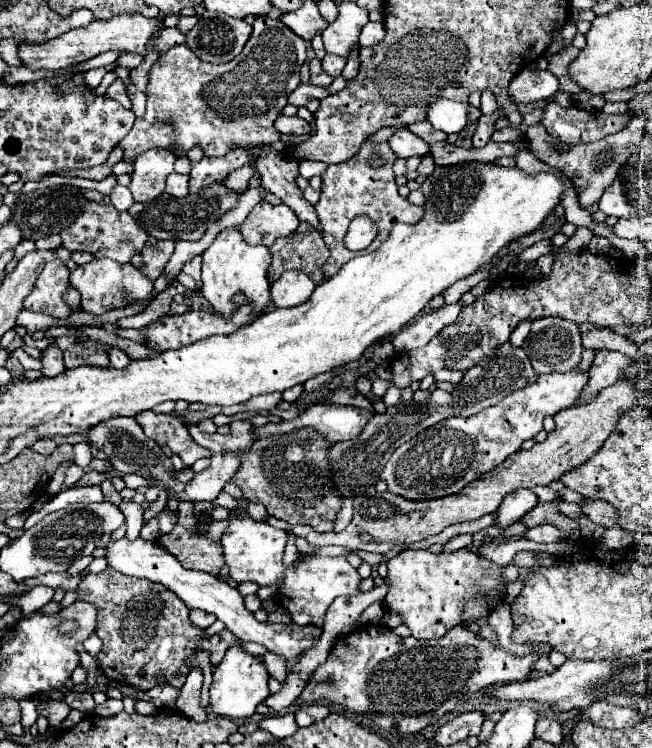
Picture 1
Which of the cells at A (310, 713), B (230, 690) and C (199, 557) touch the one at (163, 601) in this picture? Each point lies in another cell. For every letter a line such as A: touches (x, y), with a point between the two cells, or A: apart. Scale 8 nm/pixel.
A: apart
B: touches (225, 652)
C: apart

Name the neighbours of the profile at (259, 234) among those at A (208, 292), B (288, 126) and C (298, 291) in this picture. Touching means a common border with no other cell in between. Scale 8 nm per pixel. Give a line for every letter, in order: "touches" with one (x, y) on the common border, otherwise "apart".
A: touches (248, 243)
B: apart
C: apart

